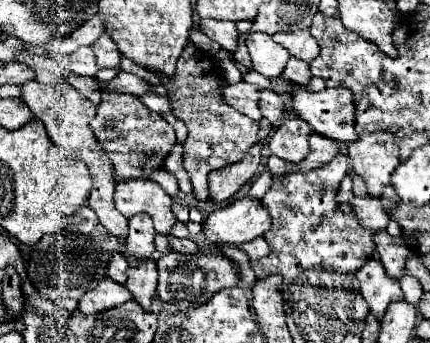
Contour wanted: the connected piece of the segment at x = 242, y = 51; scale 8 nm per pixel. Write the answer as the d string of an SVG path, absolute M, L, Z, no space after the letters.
M240 34L239 36L239 46L237 48L237 52L233 53L233 57L235 60L239 60L243 66L247 69L252 69L252 63L250 61L250 55L248 53L248 49L245 45L245 40L247 38L247 34Z

